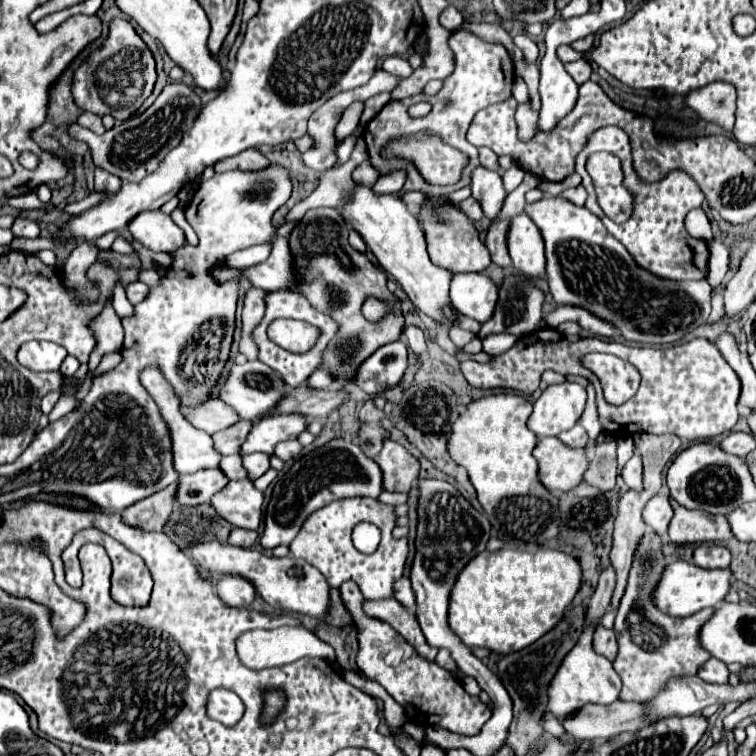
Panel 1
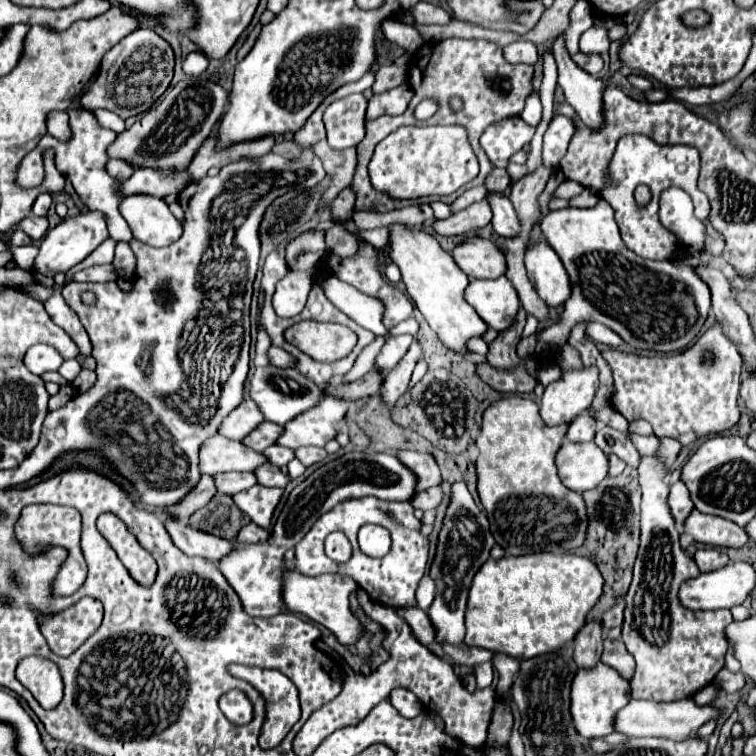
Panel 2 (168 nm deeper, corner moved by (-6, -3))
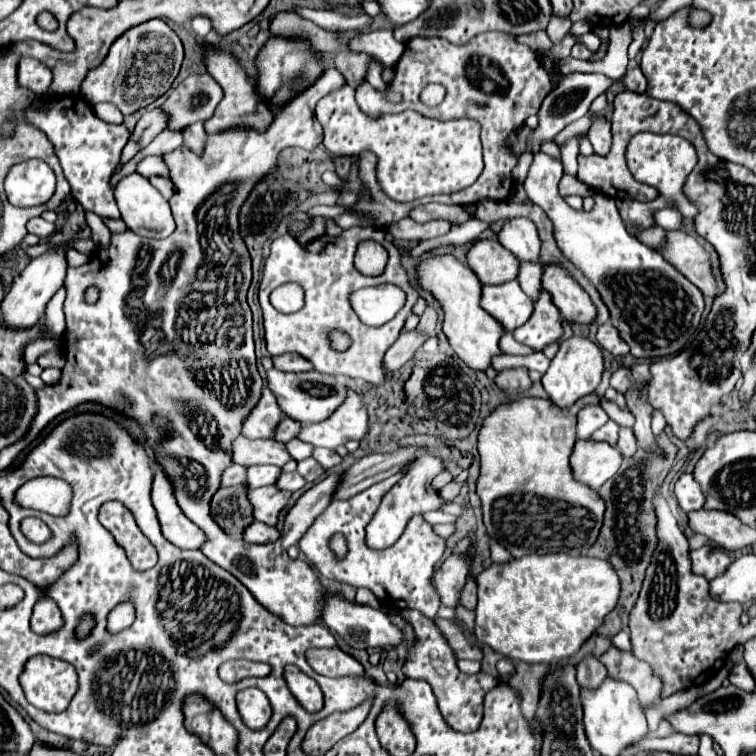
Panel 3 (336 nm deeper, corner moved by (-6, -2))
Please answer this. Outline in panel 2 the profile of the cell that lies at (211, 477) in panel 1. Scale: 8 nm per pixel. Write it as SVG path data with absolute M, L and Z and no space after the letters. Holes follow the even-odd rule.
M216 473L212 475L216 491L224 495L236 495L238 491L244 491L252 485L256 485L254 473Z

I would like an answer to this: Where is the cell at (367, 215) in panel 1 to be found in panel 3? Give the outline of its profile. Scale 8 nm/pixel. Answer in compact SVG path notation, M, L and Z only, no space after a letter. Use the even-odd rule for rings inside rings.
M432 256L418 266L418 276L420 276L420 286L428 290L436 300L440 300L444 310L442 328L450 340L450 346L460 356L460 360L464 360L472 370L484 372L486 368L490 368L492 358L504 354L498 342L506 330L496 318L492 318L480 306L482 284L476 278L476 274L468 266L458 262L454 256Z

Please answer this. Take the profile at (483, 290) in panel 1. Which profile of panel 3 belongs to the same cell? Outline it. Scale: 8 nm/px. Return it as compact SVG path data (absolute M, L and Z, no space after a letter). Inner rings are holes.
M510 280L498 286L484 286L482 308L512 332L532 316L534 302L522 292L518 280Z

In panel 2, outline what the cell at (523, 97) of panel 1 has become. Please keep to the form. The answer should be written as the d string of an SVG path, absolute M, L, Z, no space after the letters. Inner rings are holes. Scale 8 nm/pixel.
M532 91L532 93L528 95L526 107L524 107L524 111L522 111L520 117L522 117L528 125L532 125L532 127L538 127L538 123L542 121L542 105L540 105L540 97L538 97L536 91Z

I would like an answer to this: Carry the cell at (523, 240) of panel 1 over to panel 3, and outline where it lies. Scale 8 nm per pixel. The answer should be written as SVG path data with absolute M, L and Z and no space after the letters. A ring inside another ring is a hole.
M544 266L542 286L550 292L554 304L560 308L566 322L590 326L598 310L588 292L560 266Z

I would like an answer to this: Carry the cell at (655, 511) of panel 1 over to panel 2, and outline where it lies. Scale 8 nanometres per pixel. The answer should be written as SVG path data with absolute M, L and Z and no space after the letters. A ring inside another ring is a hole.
M678 481L670 487L666 503L668 503L668 509L670 509L676 523L684 523L686 517L690 515L690 511L694 509L694 505L690 501L690 495L688 495L688 489L682 481Z

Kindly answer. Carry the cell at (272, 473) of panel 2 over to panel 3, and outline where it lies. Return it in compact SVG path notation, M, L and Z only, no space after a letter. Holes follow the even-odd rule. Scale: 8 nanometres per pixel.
M282 472L282 474L280 474L280 480L278 480L276 484L278 484L280 488L288 490L288 492L296 492L296 490L300 490L300 488L306 484L306 480L304 480L298 472L292 472L292 474Z

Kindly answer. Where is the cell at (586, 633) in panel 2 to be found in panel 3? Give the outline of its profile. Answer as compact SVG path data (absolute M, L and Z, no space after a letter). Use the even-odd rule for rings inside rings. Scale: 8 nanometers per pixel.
M590 654L576 666L576 672L578 672L580 688L586 688L586 690L596 690L606 678L604 664L600 664L600 660Z

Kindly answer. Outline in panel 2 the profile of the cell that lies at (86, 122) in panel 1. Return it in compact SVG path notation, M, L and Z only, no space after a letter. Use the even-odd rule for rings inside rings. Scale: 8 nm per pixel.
M68 109L68 115L70 115L70 127L72 127L72 141L68 143L60 143L56 141L54 137L46 135L42 141L40 141L40 149L54 149L54 163L56 163L56 169L66 175L76 193L80 195L80 199L88 205L88 209L92 211L102 211L106 213L108 217L108 231L110 231L110 237L114 241L124 241L124 243L130 243L134 237L132 237L132 231L128 227L128 223L124 221L124 217L120 215L118 211L118 205L120 205L120 195L118 195L118 181L112 179L106 171L104 171L104 165L108 161L108 155L106 155L106 147L116 139L116 133L110 131L110 129L104 129L96 115L86 111L86 109Z

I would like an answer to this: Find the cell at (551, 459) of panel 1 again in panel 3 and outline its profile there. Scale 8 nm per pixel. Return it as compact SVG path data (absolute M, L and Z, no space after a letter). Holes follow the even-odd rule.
M578 440L570 458L576 480L598 490L620 468L622 454L606 442Z

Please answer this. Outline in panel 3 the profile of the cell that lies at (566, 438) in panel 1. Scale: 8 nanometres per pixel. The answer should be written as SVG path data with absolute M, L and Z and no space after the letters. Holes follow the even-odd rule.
M584 406L578 412L578 438L590 438L594 430L608 422L608 414L600 406Z

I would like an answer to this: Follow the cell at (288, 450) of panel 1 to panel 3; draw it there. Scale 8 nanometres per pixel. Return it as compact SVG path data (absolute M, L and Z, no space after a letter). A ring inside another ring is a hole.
M316 448L312 458L316 458L326 470L330 470L330 468L334 468L334 466L338 466L342 462L342 458L334 450L328 450L328 448Z

